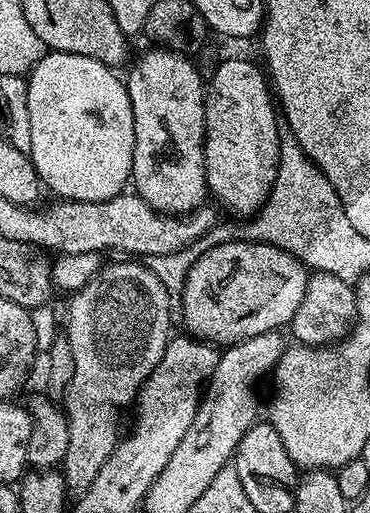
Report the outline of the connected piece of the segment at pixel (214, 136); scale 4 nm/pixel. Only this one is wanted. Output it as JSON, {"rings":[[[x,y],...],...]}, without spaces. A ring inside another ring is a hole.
{"rings":[[[230,58],[215,68],[214,75],[205,83],[204,93],[206,96],[206,139],[202,147],[204,148],[206,189],[212,198],[214,196],[213,201],[219,207],[222,205],[228,213],[242,218],[238,220],[253,219],[274,188],[274,181],[278,175],[278,158],[282,155],[282,138],[280,133],[278,134],[280,120],[276,115],[265,75],[259,65],[253,66],[246,58]]]}

